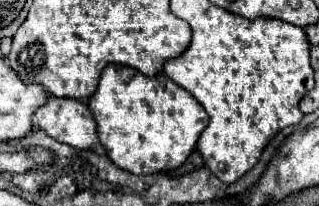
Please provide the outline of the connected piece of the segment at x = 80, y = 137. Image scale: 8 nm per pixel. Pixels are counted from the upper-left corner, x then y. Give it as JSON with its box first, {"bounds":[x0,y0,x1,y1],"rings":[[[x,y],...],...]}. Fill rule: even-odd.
{"bounds":[35,96,99,150],"rings":[[[49,96],[47,104],[35,112],[35,126],[57,142],[69,144],[77,150],[99,146],[95,118],[89,112],[89,106],[81,100]]]}

